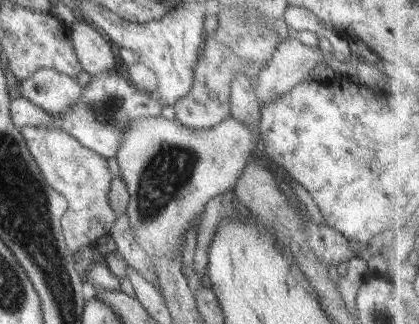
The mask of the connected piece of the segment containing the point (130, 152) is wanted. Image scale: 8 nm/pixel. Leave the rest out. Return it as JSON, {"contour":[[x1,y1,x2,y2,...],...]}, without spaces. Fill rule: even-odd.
{"contour":[[162,115,129,122,115,157,120,167,118,176,125,181,130,195,125,214,129,216,136,243,148,257,172,259,181,236,186,235,192,224,198,224,206,204,212,198,235,189,238,177,256,153,256,137,255,130,251,130,247,122,238,122,232,116,215,127,198,130,186,128,176,118,168,120]]}

